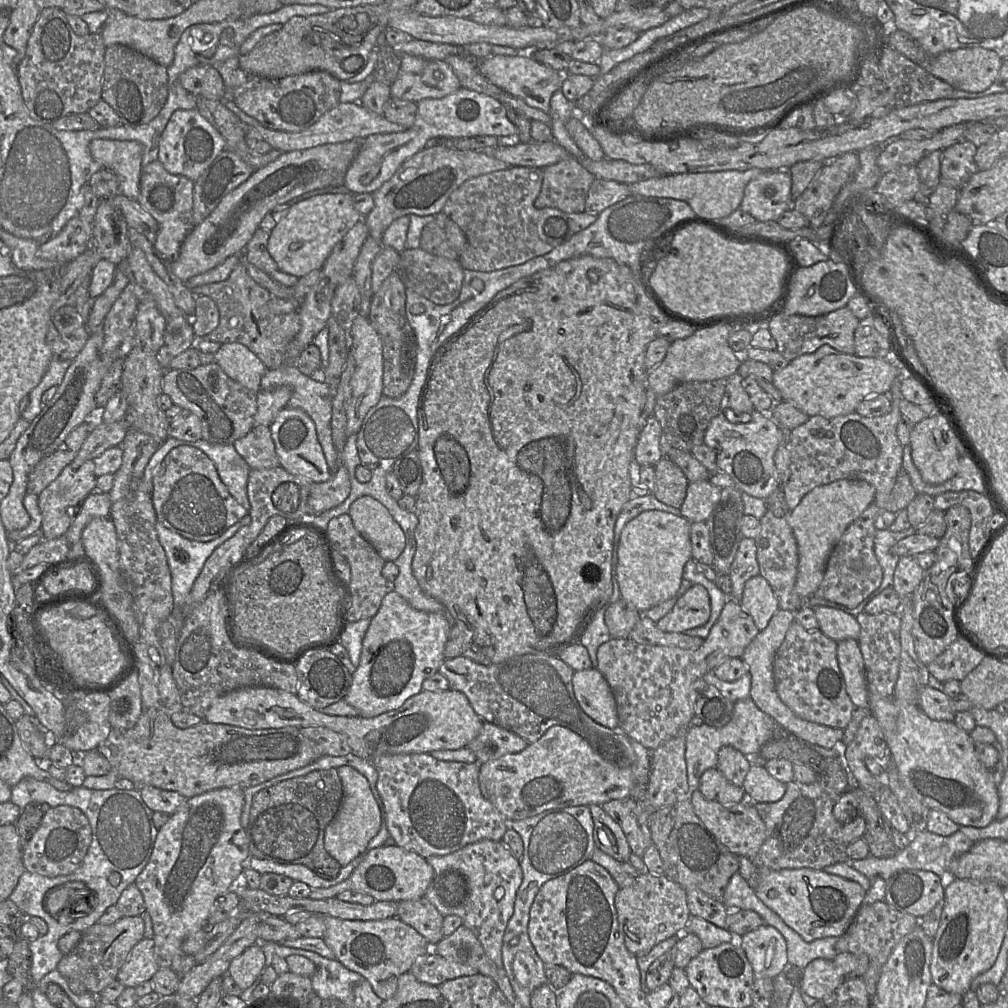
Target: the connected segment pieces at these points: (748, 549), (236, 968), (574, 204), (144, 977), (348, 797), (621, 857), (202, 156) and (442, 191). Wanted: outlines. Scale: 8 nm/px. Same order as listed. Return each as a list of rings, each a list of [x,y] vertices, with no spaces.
[[[743,537],[740,541],[728,575],[732,582],[730,599],[738,601],[741,604],[746,581],[760,575],[757,561],[757,547],[754,539]]]
[[[257,941],[232,960],[228,969],[236,984],[244,991],[249,988],[265,969],[262,942]]]
[[[573,156],[543,168],[537,208],[556,208],[566,213],[585,211],[587,194],[595,176]]]
[[[143,938],[130,951],[127,960],[117,975],[123,986],[136,988],[150,981],[161,966],[153,938]]]
[[[344,765],[336,769],[343,786],[343,800],[337,815],[325,829],[324,846],[344,867],[362,854],[370,840],[379,832],[381,814],[366,777],[351,766]]]
[[[592,804],[589,808],[594,823],[595,846],[618,861],[628,862],[632,851],[620,825],[601,805]]]
[[[178,109],[161,134],[158,160],[169,173],[195,182],[225,147],[224,137],[197,109]]]
[[[445,142],[428,145],[408,158],[395,174],[373,193],[375,206],[364,218],[369,236],[382,240],[389,225],[402,216],[436,215],[443,210],[451,193],[465,181],[508,167],[510,166],[505,162],[476,150],[456,149]]]

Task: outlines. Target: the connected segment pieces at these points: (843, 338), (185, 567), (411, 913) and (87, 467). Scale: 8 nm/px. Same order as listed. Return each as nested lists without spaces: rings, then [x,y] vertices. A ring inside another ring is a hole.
[[[847,307],[826,315],[804,316],[781,314],[774,317],[766,326],[777,343],[776,350],[787,360],[792,361],[801,355],[814,353],[823,345],[829,345],[837,351],[854,355],[854,333],[860,320]]]
[[[246,515],[239,522],[231,526],[222,536],[209,542],[199,542],[186,539],[179,534],[170,531],[159,521],[156,522],[155,527],[158,534],[158,539],[166,553],[171,573],[172,595],[175,609],[185,608],[187,598],[192,591],[193,585],[200,575],[205,562],[212,555],[212,553],[224,542],[233,537],[241,528],[249,525],[250,522],[250,516]]]
[[[426,897],[398,902],[397,918],[425,937],[431,947],[444,937],[444,917]]]
[[[93,460],[84,462],[78,468],[70,465],[38,496],[38,505],[42,513],[42,535],[44,540],[59,538],[67,532],[85,498],[96,491],[97,477]]]

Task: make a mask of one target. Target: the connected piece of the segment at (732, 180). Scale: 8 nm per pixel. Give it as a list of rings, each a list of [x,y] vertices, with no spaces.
[[[751,168],[745,171],[728,170],[665,175],[629,184],[630,193],[631,195],[682,200],[690,205],[696,215],[722,219],[740,208],[745,187],[763,171],[759,168]]]

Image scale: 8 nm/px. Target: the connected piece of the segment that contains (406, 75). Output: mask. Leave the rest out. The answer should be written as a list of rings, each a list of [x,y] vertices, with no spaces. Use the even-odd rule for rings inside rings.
[[[403,54],[391,96],[412,102],[443,98],[461,87],[460,81],[445,60],[429,60]]]

